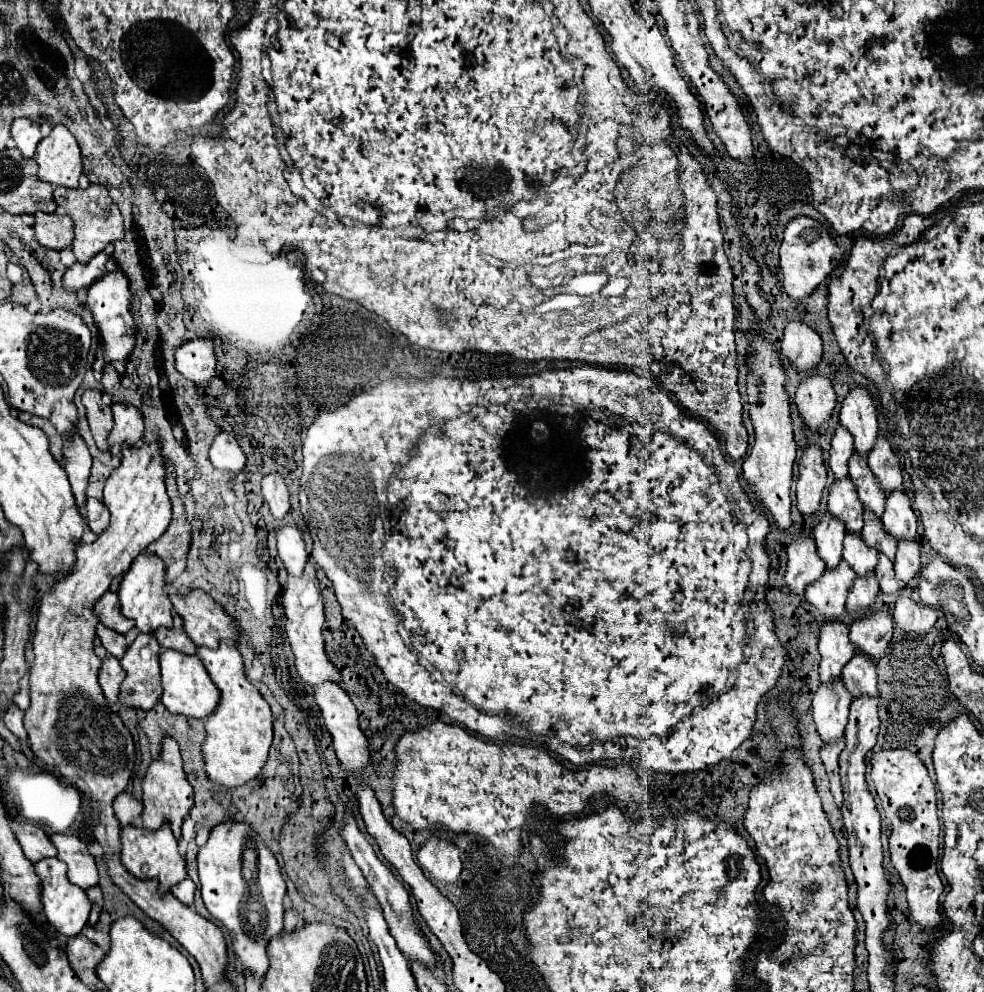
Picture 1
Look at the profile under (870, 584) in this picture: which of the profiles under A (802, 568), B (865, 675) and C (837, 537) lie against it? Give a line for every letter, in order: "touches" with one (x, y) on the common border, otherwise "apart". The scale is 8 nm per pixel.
A: apart
B: apart
C: apart

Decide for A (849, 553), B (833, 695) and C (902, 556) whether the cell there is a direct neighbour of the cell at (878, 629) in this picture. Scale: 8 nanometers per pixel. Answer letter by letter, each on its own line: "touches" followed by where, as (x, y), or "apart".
A: apart
B: apart
C: apart

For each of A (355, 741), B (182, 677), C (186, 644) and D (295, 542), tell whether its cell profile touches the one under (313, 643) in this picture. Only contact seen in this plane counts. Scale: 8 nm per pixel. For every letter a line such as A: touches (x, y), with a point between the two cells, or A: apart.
A: touches (327, 681)
B: apart
C: apart
D: touches (303, 571)

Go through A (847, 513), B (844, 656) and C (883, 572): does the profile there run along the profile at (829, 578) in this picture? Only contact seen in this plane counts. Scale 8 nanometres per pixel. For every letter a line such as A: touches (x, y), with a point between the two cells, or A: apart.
A: apart
B: touches (833, 620)
C: apart

